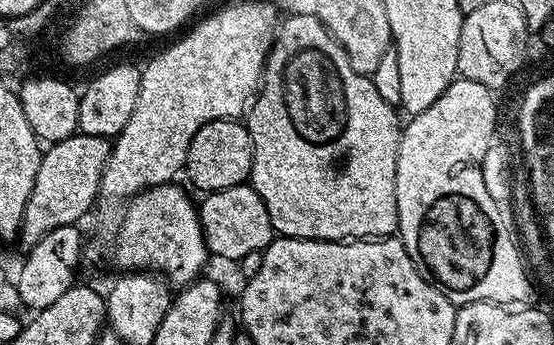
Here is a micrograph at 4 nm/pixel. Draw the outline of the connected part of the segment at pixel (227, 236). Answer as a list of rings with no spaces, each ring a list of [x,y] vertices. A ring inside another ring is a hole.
[[[249,184],[211,190],[198,206],[198,219],[202,225],[202,235],[206,241],[207,251],[218,258],[227,258],[234,262],[237,258],[246,258],[249,254],[257,255],[267,250],[276,235],[272,228],[272,220],[268,216],[268,208],[264,208],[264,200]]]

